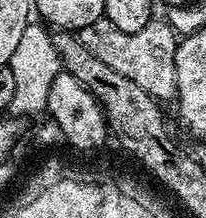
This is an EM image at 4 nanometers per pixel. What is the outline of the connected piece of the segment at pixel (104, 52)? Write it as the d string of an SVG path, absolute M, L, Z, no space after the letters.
M104 18L83 26L79 33L80 40L91 53L95 54L104 65L111 66L118 74L131 78L147 94L158 102L176 101L177 83L175 82L175 50L179 39L172 25L164 19L154 19L152 24L143 26L135 34L126 34Z

